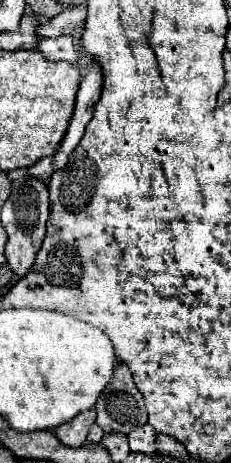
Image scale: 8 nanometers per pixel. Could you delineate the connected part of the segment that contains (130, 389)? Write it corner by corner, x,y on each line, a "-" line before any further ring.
118,364
114,368
112,380
108,382
108,386
96,402
96,414
96,424
104,432
114,430
128,434
136,426
146,424
148,416
144,408
144,398
138,392
126,364

